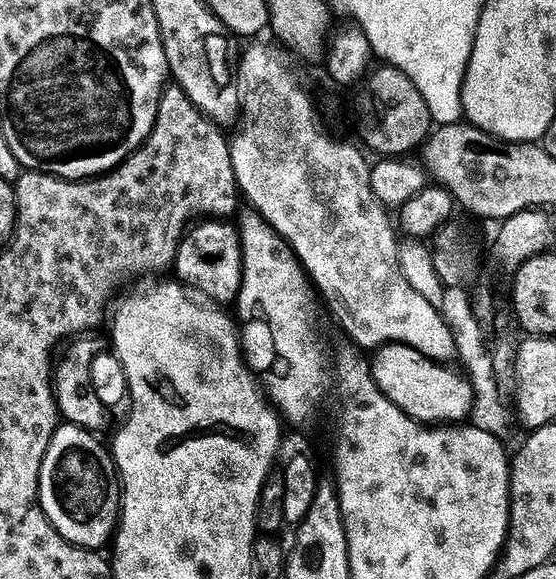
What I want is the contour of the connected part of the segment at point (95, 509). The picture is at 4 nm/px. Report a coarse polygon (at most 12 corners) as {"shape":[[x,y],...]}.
{"shape":[[62,423],[40,505],[72,546],[99,552],[119,525],[111,452]]}

